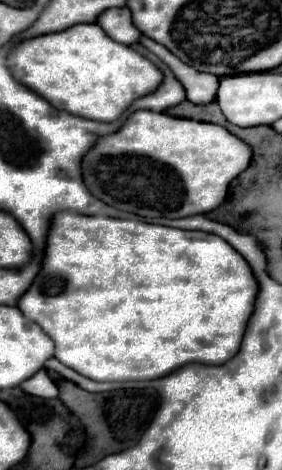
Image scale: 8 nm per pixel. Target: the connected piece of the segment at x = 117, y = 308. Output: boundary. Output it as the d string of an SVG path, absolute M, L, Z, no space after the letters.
M59 210L49 226L47 234L47 248L45 258L41 264L39 274L35 276L29 290L19 298L17 308L31 320L39 322L47 336L55 344L55 358L63 362L65 366L73 368L75 372L97 380L97 382L123 382L123 380L153 380L171 374L175 368L181 368L189 362L201 362L201 364L223 364L235 356L239 350L241 338L245 334L247 320L251 316L251 306L255 302L257 284L251 274L251 268L247 262L243 262L243 256L227 246L227 242L215 234L205 232L189 232L169 226L157 226L147 222L137 222L129 218L109 218L109 216L83 216L71 210Z

